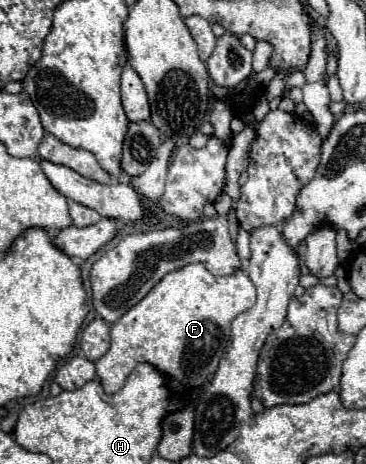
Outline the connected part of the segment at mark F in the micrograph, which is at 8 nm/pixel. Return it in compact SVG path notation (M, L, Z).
M189 263L167 273L135 307L111 327L111 347L95 361L97 377L105 393L117 393L137 363L147 361L169 375L177 395L205 385L229 345L231 321L253 307L255 285L237 269L233 275L215 277L203 263Z

